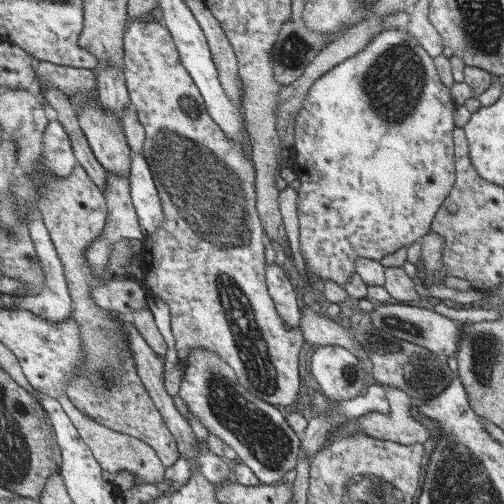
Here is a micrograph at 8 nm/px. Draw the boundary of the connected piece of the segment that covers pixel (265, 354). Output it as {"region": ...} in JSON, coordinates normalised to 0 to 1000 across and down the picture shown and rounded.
{"region":[[[294,32],[260,38],[244,67],[244,85],[248,111],[242,151],[254,179],[258,208],[268,214],[274,242],[284,252],[282,310],[296,333],[304,367],[315,387],[319,421],[323,421],[323,438],[317,452],[304,464],[292,464],[284,470],[278,520],[286,524],[288,546],[282,546],[278,562],[288,571],[292,587],[317,591],[331,603],[337,623],[337,655],[347,677],[347,698],[363,728],[367,712],[381,702],[383,694],[411,690],[411,694],[431,698],[458,730],[466,730],[470,754],[494,782],[540,804],[573,806],[573,802],[589,802],[589,794],[597,794],[597,786],[601,786],[597,778],[605,778],[597,770],[597,762],[605,762],[605,754],[597,754],[597,746],[605,746],[605,738],[597,738],[597,698],[605,698],[607,679],[597,651],[591,647],[573,651],[571,645],[563,643],[560,627],[550,619],[550,601],[540,595],[538,583],[532,579],[526,530],[534,528],[534,470],[532,458],[516,446],[510,427],[508,331],[502,325],[502,315],[486,310],[490,286],[446,272],[442,260],[411,228],[411,214],[407,214],[407,202],[399,194],[395,175],[387,171],[383,155],[373,151],[357,125],[337,63],[315,42],[298,40]]]}

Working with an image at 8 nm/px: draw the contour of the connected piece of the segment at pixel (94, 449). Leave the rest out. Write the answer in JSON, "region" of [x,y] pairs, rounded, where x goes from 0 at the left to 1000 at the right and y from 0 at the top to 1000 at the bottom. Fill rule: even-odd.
{"region":[[[125,780],[115,786],[113,794],[123,806],[127,819],[137,827],[141,841],[151,849],[161,873],[179,889],[181,901],[200,933],[212,933],[218,938],[230,938],[234,933],[250,933],[266,944],[266,960],[323,956],[327,927],[321,923],[310,897],[294,881],[192,841],[175,825],[161,821]]]}

